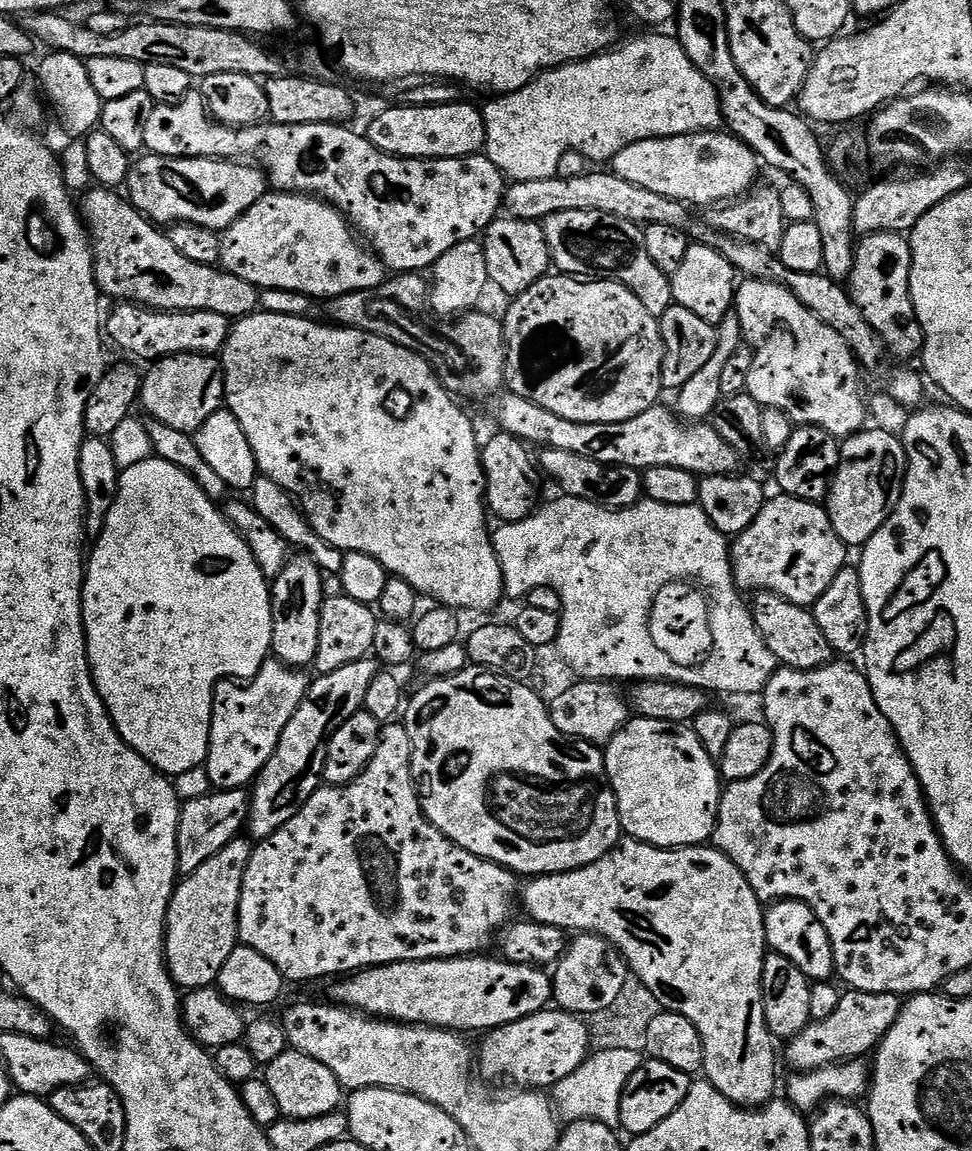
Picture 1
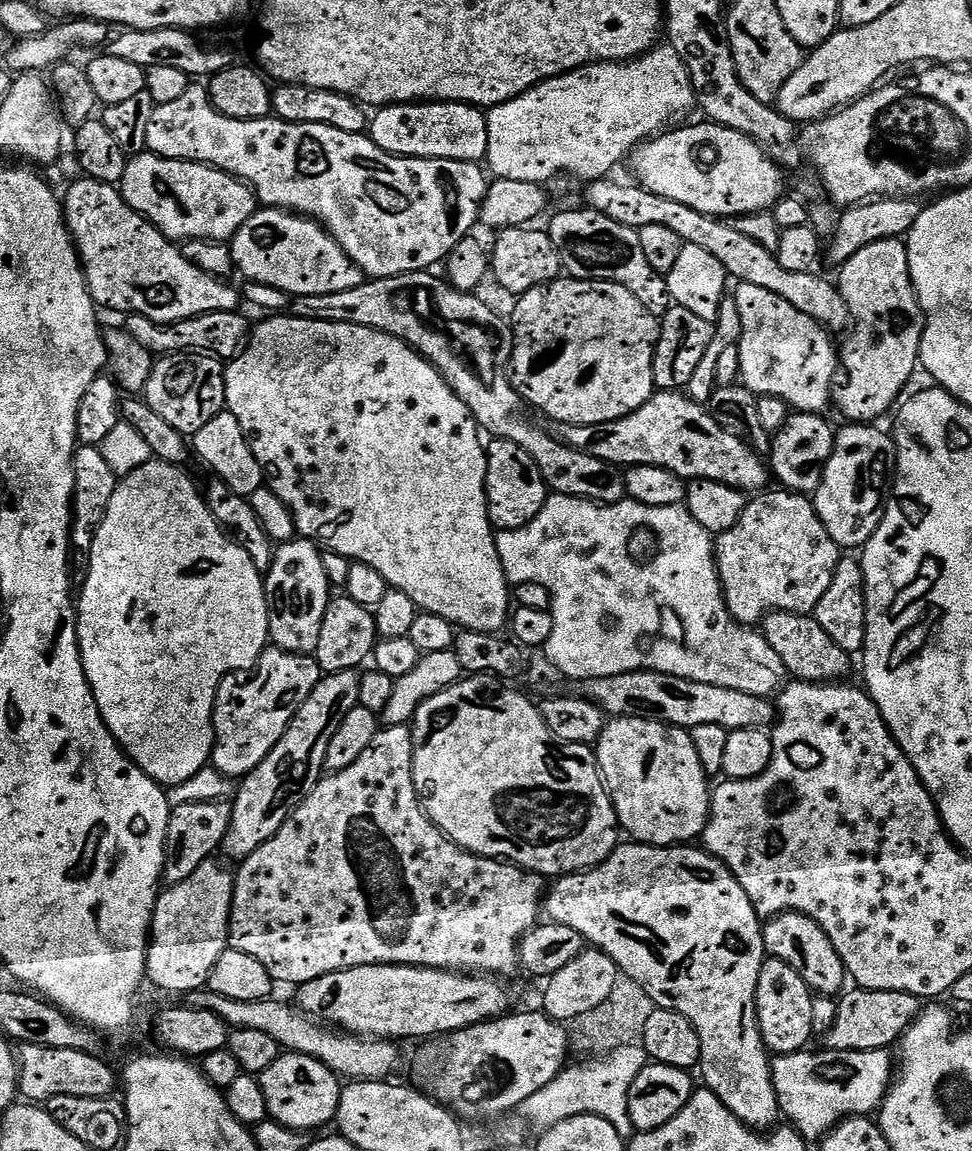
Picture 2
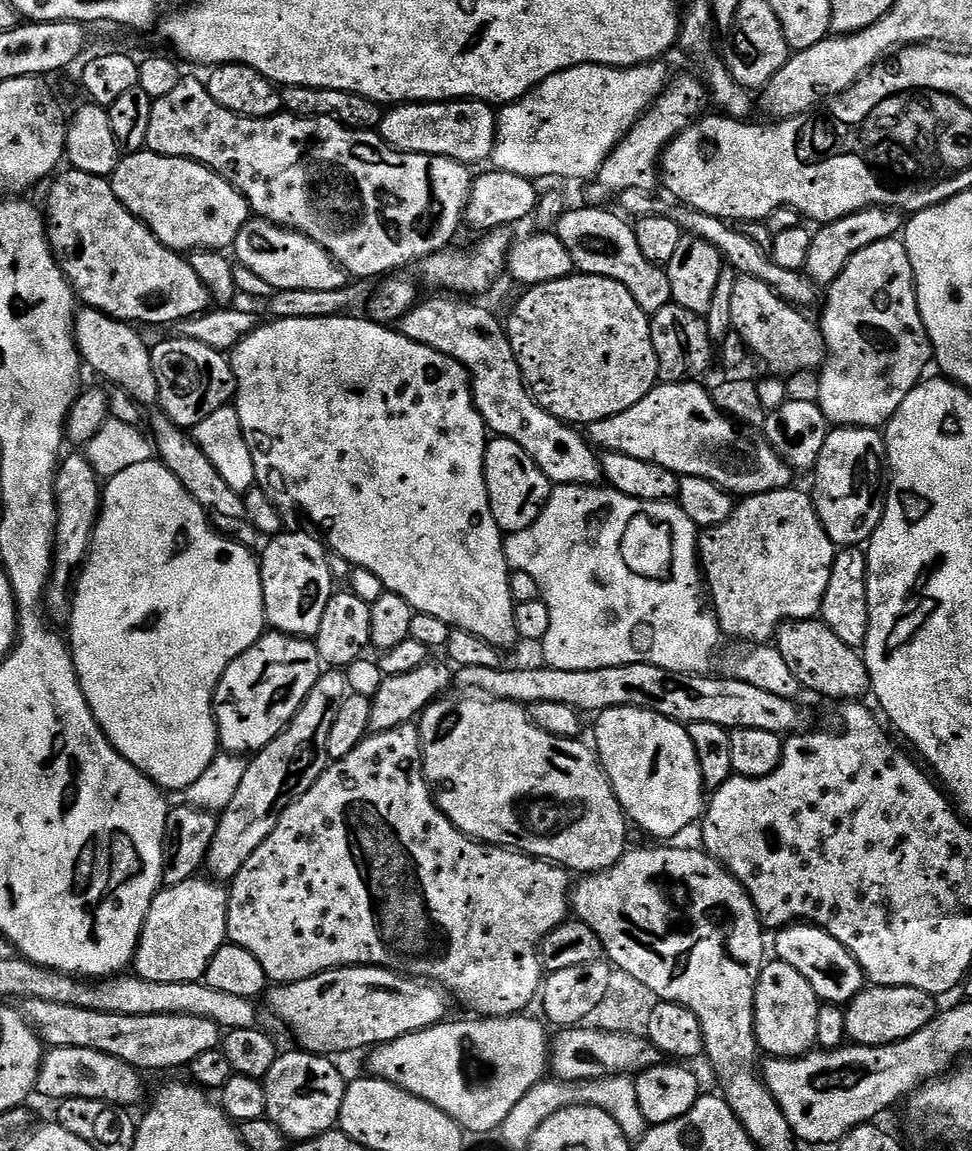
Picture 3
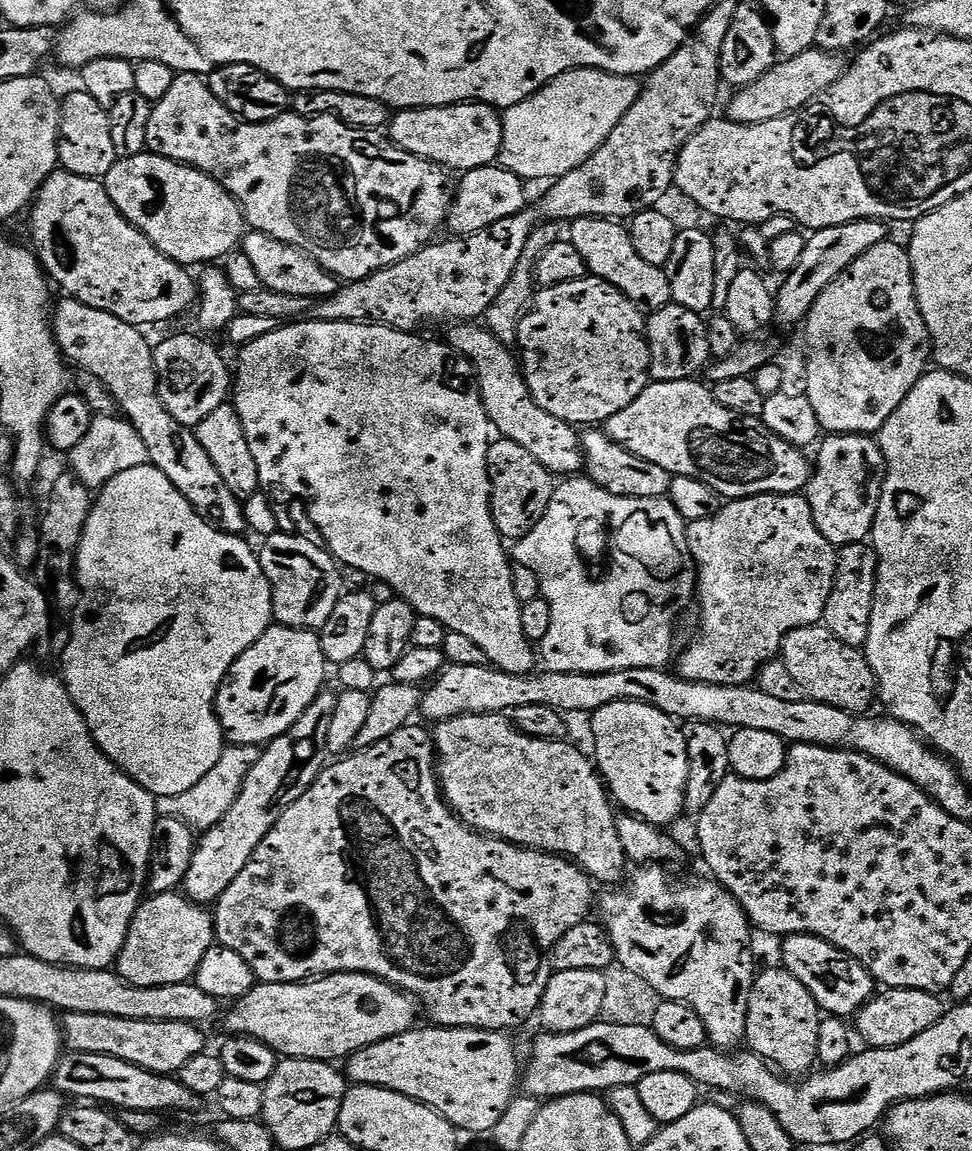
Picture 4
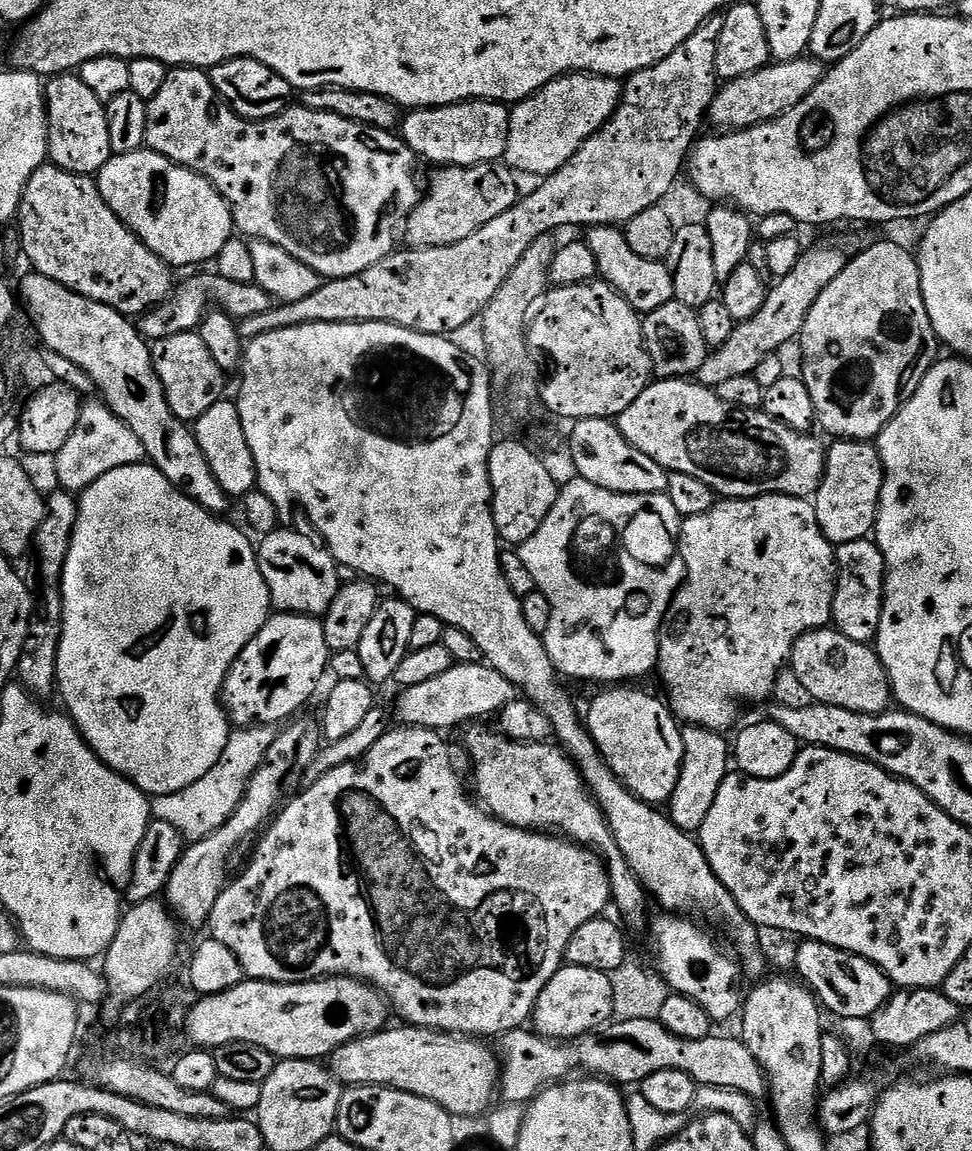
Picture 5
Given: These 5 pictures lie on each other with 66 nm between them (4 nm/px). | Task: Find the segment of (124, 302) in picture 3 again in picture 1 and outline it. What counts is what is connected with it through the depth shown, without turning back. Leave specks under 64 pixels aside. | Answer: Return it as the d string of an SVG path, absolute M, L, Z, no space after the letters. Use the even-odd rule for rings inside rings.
M92 186L84 196L84 204L82 200L82 219L88 225L88 234L94 241L96 284L105 297L113 296L113 301L142 304L158 312L217 312L229 318L250 316L261 307L261 289L219 267L202 266L178 254L170 238L119 191Z

